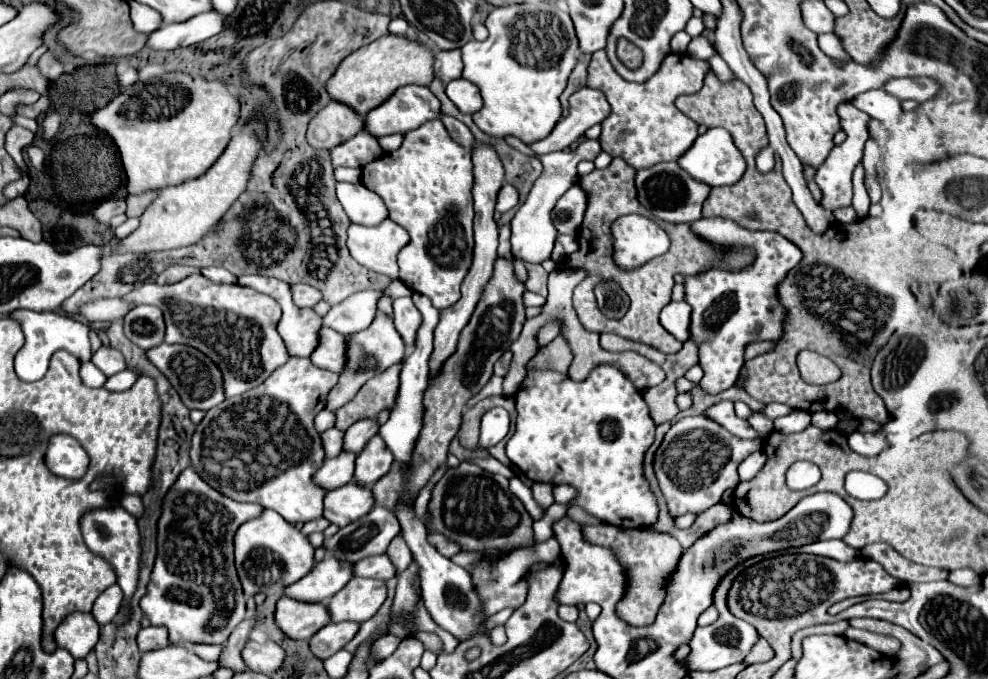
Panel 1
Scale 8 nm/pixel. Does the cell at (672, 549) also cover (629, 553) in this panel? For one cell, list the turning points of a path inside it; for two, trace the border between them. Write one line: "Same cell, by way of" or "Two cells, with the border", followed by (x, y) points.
Same cell, by way of (644, 543)

